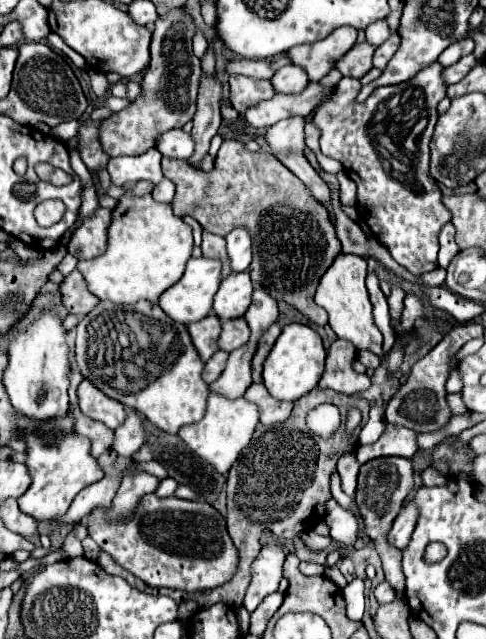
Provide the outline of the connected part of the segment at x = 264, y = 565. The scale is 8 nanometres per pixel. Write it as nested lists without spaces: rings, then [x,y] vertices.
[[[265,543],[251,565],[251,583],[245,593],[243,607],[251,613],[271,593],[277,591],[283,573],[283,559],[279,559],[279,545]]]

